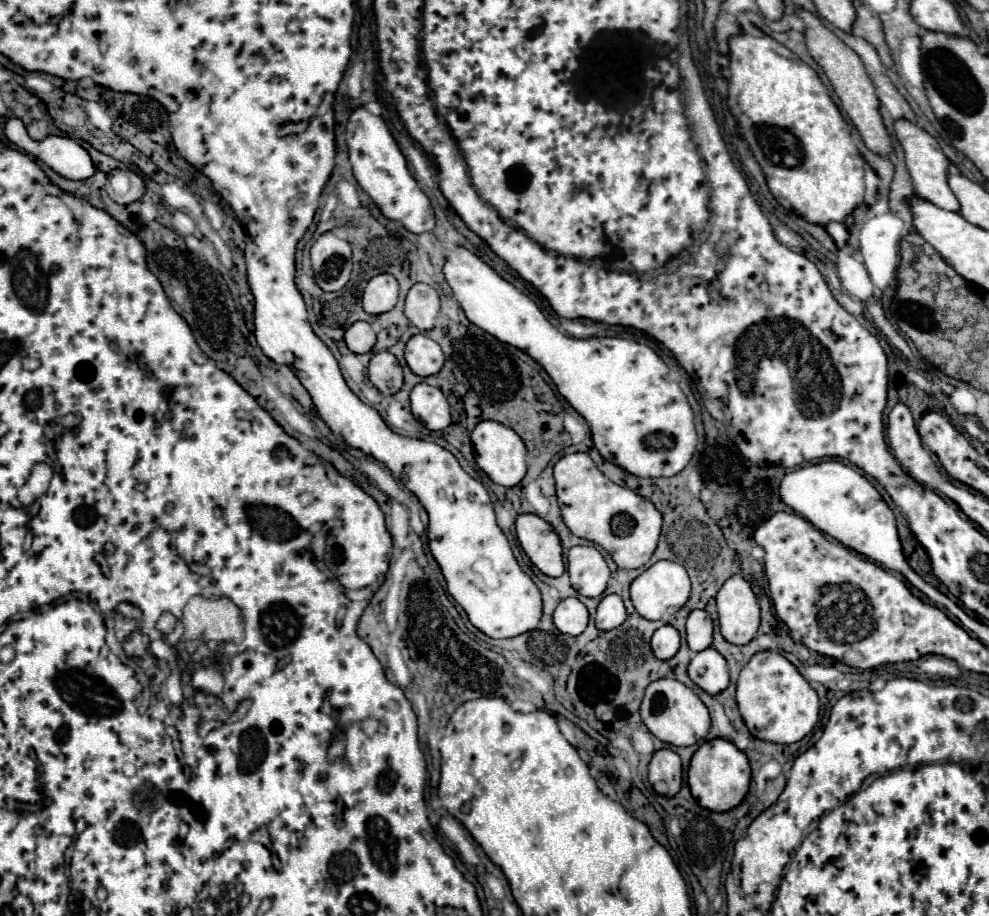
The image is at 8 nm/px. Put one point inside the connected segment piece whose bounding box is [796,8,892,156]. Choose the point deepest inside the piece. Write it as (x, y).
(846, 73)

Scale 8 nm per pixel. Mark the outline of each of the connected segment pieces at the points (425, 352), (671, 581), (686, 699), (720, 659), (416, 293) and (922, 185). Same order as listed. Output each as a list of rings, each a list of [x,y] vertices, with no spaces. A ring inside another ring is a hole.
[[[426,334],[412,336],[406,344],[404,356],[406,356],[410,370],[422,378],[440,372],[440,368],[444,364],[444,354],[442,354],[440,346],[434,340],[430,340]]]
[[[660,560],[652,564],[646,572],[642,572],[630,586],[630,598],[636,608],[636,612],[646,618],[646,620],[666,620],[670,618],[676,610],[684,606],[690,594],[690,580],[684,570],[684,566],[670,562],[670,560]]]
[[[662,678],[652,682],[646,692],[640,706],[640,716],[646,728],[662,742],[672,746],[692,746],[698,740],[702,740],[710,730],[710,716],[704,702],[682,682]]]
[[[714,648],[698,652],[688,666],[690,680],[708,694],[720,694],[728,686],[728,666],[722,654]]]
[[[414,284],[406,296],[406,318],[422,332],[432,330],[440,308],[438,292],[428,284]]]
[[[896,120],[894,122],[894,132],[896,132],[896,138],[898,142],[902,144],[902,150],[904,150],[904,162],[906,162],[906,170],[910,174],[910,180],[912,180],[912,186],[916,190],[916,194],[944,210],[952,210],[956,212],[960,208],[956,196],[952,194],[952,190],[948,188],[948,182],[946,182],[946,174],[948,174],[948,158],[944,156],[944,152],[940,150],[940,144],[926,132],[922,130],[920,126],[912,124],[910,120]]]

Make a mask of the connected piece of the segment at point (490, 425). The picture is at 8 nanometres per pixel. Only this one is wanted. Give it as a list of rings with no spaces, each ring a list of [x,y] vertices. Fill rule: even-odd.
[[[484,420],[474,428],[472,444],[474,444],[478,468],[484,470],[492,478],[492,482],[512,488],[524,478],[524,474],[526,474],[526,448],[524,448],[524,442],[520,440],[520,436],[512,428],[492,422],[492,420]]]

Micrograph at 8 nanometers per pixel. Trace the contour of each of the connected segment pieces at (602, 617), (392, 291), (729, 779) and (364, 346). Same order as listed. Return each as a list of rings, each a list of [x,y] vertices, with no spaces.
[[[610,594],[600,600],[596,610],[596,628],[598,630],[614,630],[626,620],[626,608],[618,594]]]
[[[378,274],[374,276],[362,294],[362,306],[368,314],[384,314],[394,308],[398,302],[398,282],[390,274]]]
[[[714,738],[704,742],[692,756],[688,768],[688,786],[698,804],[706,810],[728,812],[742,802],[750,786],[750,766],[744,752],[740,752],[730,740]]]
[[[354,322],[344,334],[346,346],[356,354],[366,354],[376,342],[376,332],[368,322]]]

